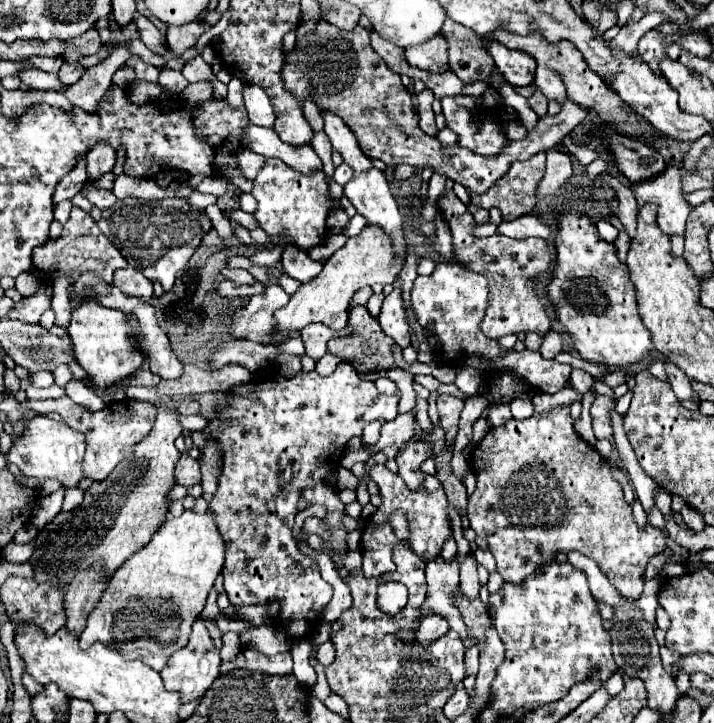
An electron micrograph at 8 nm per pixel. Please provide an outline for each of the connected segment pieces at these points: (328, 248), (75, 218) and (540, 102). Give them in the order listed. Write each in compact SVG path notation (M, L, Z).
M337 234L335 238L329 238L325 244L319 244L319 246L315 246L315 248L311 248L307 254L309 254L309 258L315 260L315 262L325 262L325 260L327 260L337 248L341 248L345 242L347 242L347 236Z
M73 206L71 216L69 216L67 224L63 226L63 234L59 236L59 240L55 240L55 242L49 240L47 244L35 248L33 266L37 270L45 270L45 274L41 278L45 284L51 284L61 274L71 274L71 278L77 280L87 270L99 274L105 282L113 282L113 272L117 268L125 268L127 262L119 254L119 250L111 244L111 240L107 240L107 236L99 230L97 222L85 210Z
M535 90L529 96L529 106L537 112L537 116L545 116L547 114L547 98L539 90Z

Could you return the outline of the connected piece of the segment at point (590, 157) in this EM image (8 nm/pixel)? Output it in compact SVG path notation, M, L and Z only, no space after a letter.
M569 135L565 136L563 140L568 151L585 166L589 165L598 156L598 151L574 144Z

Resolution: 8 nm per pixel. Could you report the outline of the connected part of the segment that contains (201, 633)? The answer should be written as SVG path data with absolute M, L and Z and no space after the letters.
M197 618L195 624L193 624L193 632L191 632L189 642L167 660L165 668L161 670L161 676L165 680L165 688L167 690L177 690L181 694L181 700L189 702L189 700L195 700L195 698L199 698L199 696L205 694L205 690L219 676L219 666L221 666L219 650L215 648L213 638L209 636L205 620Z

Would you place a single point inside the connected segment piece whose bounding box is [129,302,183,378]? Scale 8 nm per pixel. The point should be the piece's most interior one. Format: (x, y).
(153, 342)

